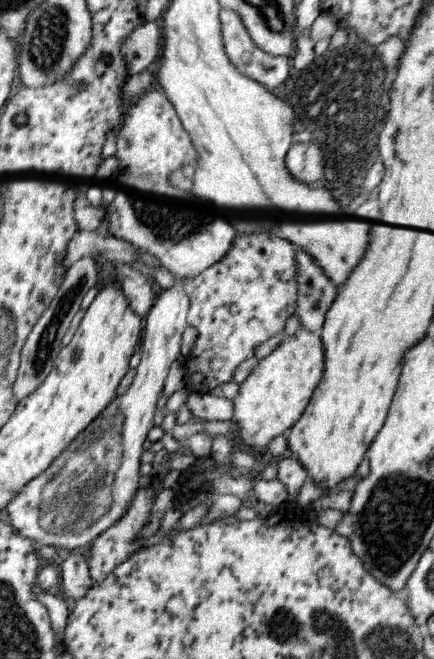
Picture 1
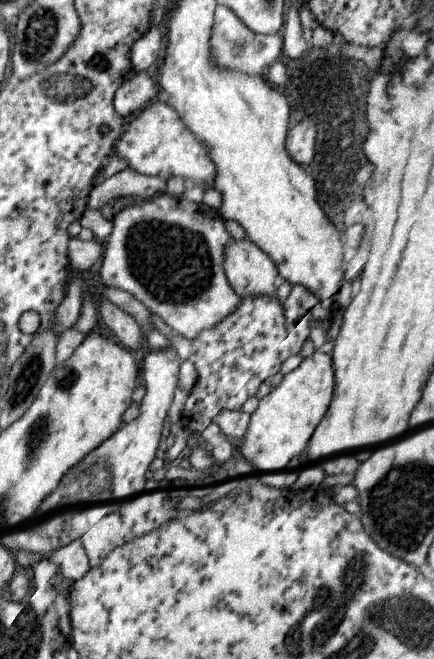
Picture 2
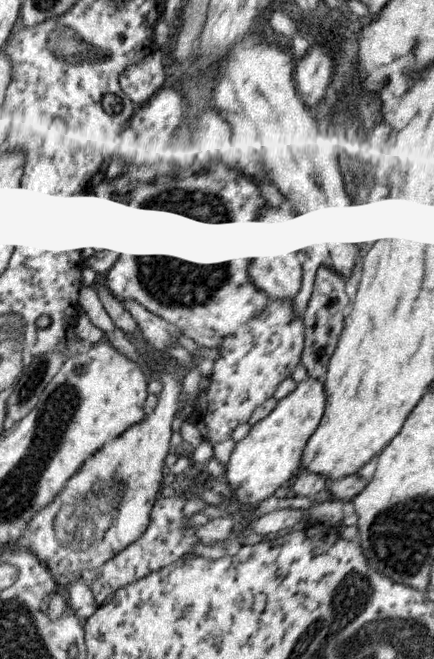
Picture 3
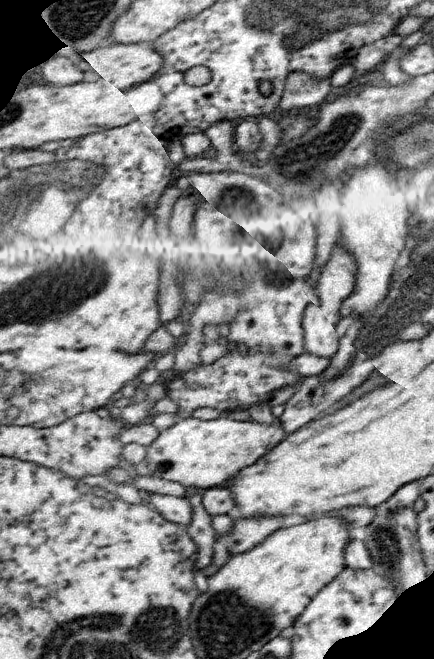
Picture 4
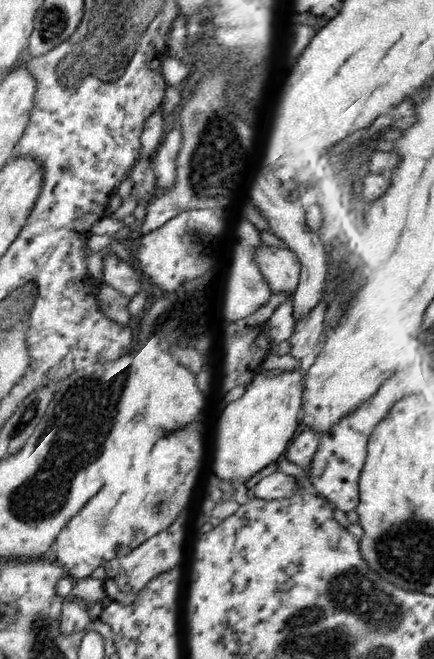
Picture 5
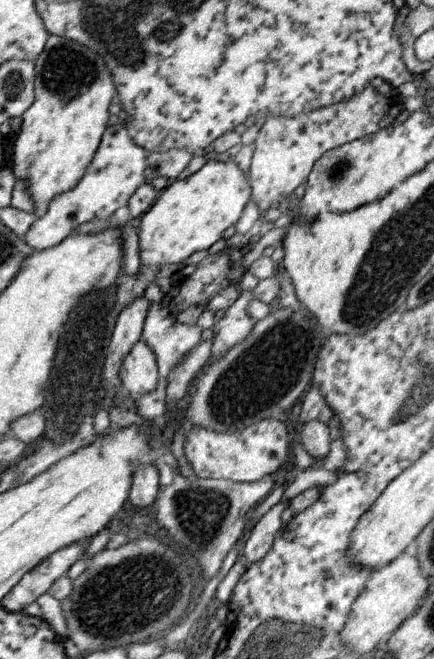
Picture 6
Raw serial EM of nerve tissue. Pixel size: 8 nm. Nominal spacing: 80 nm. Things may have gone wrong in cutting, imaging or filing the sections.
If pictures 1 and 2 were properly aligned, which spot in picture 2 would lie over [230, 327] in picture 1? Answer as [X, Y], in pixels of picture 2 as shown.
[226, 375]

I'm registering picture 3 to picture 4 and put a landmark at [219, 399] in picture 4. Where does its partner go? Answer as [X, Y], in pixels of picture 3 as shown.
[246, 409]

